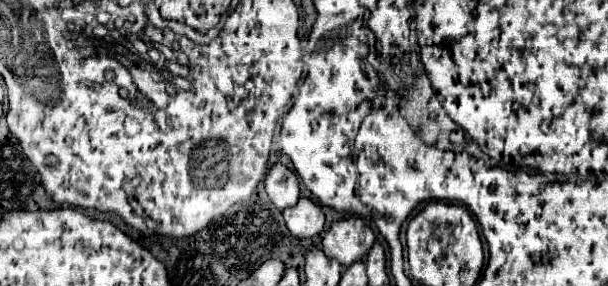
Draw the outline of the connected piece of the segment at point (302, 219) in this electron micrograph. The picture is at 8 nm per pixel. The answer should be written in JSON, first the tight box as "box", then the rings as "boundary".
{"box":[283,196,325,240],"boundary":[[[301,196],[295,206],[285,208],[283,218],[285,218],[285,224],[291,232],[291,236],[295,236],[299,240],[317,236],[325,226],[325,214],[323,214],[321,206],[305,196]]]}

